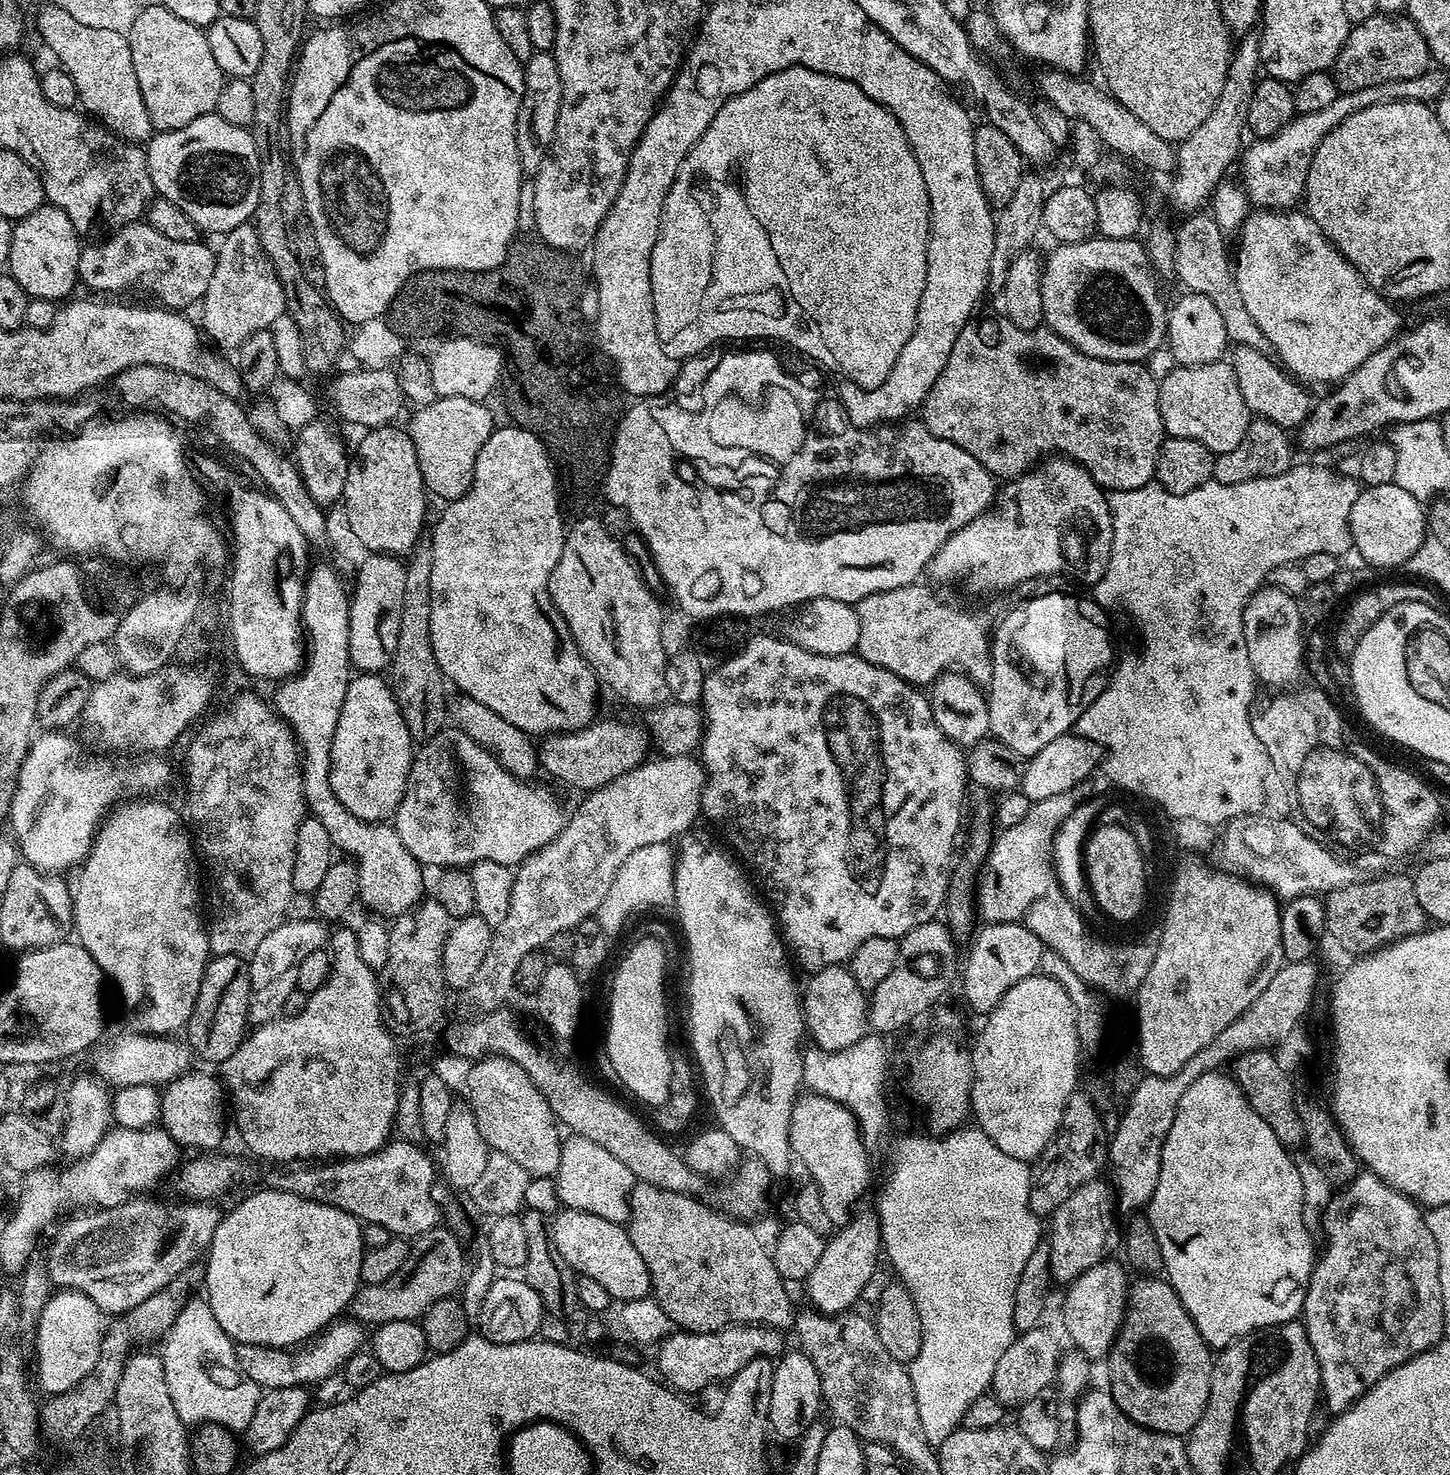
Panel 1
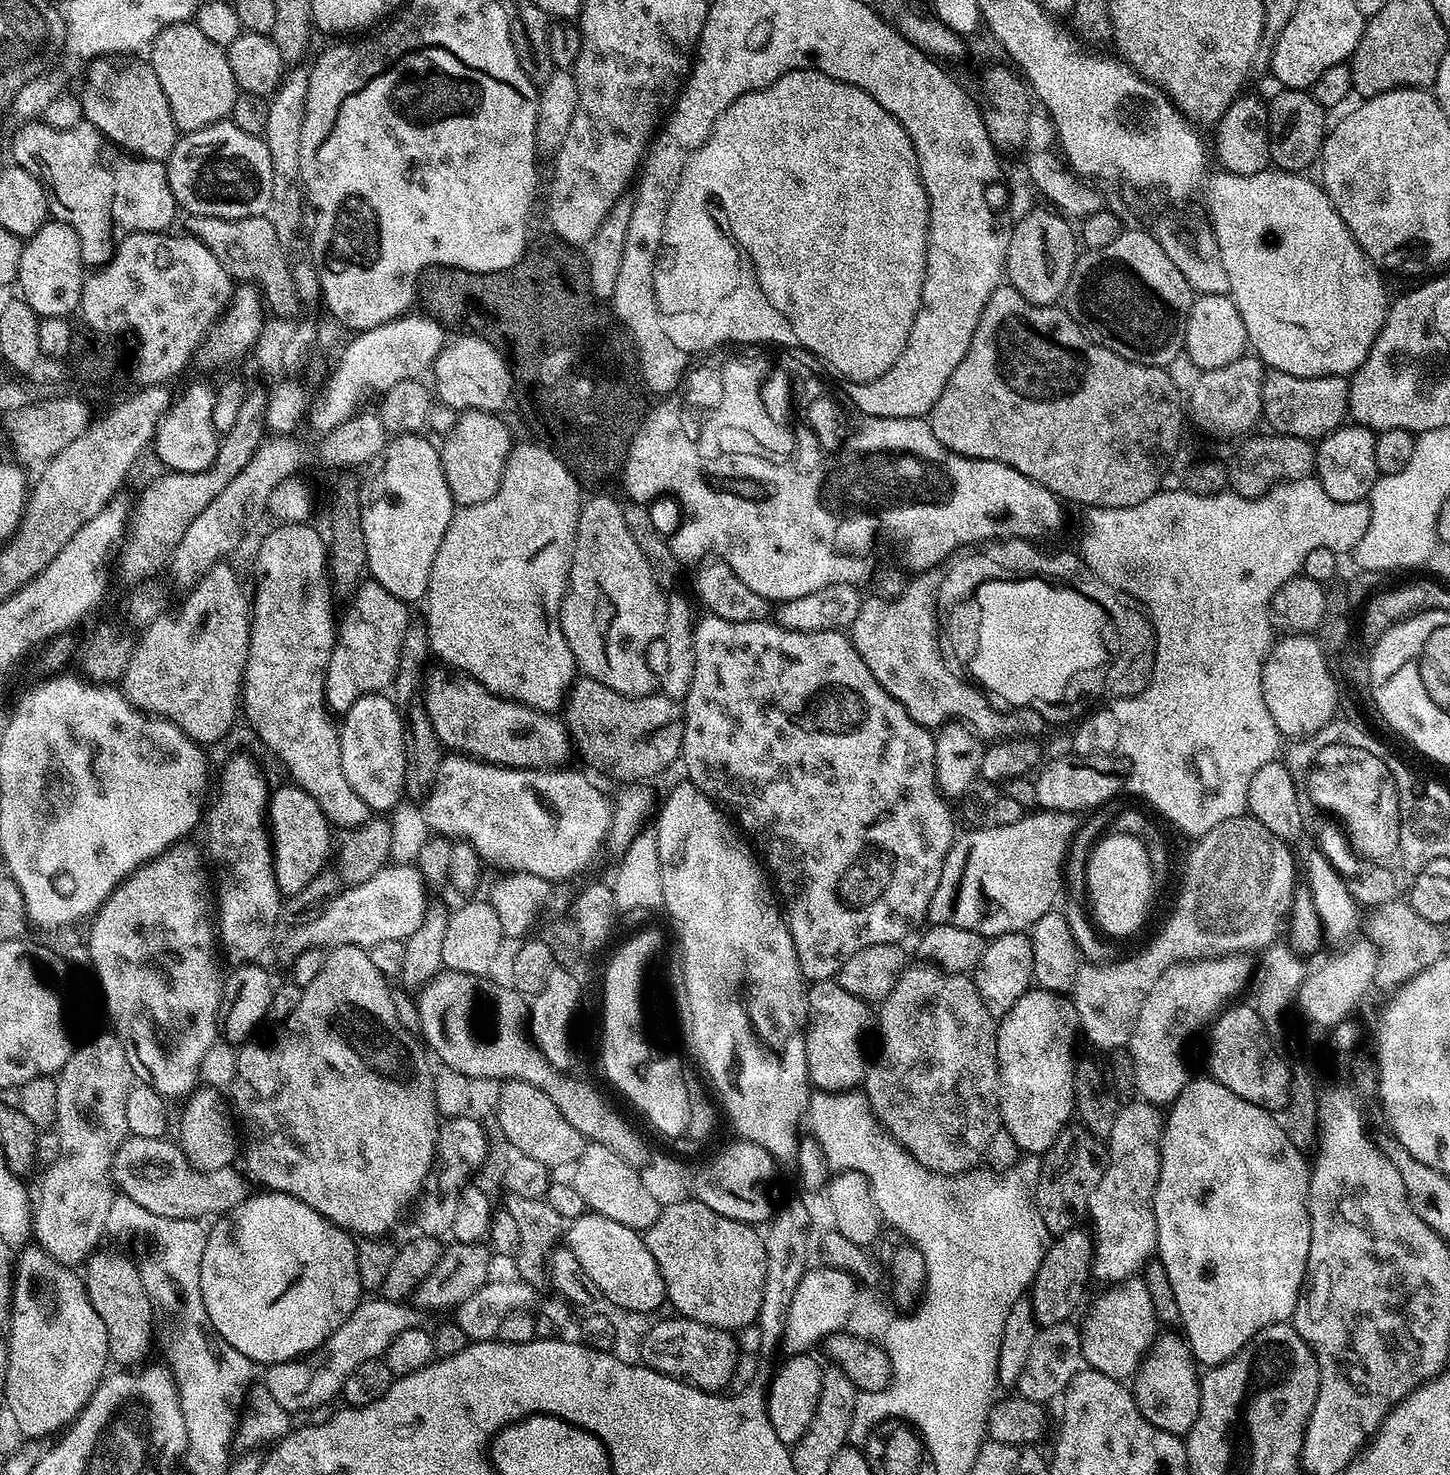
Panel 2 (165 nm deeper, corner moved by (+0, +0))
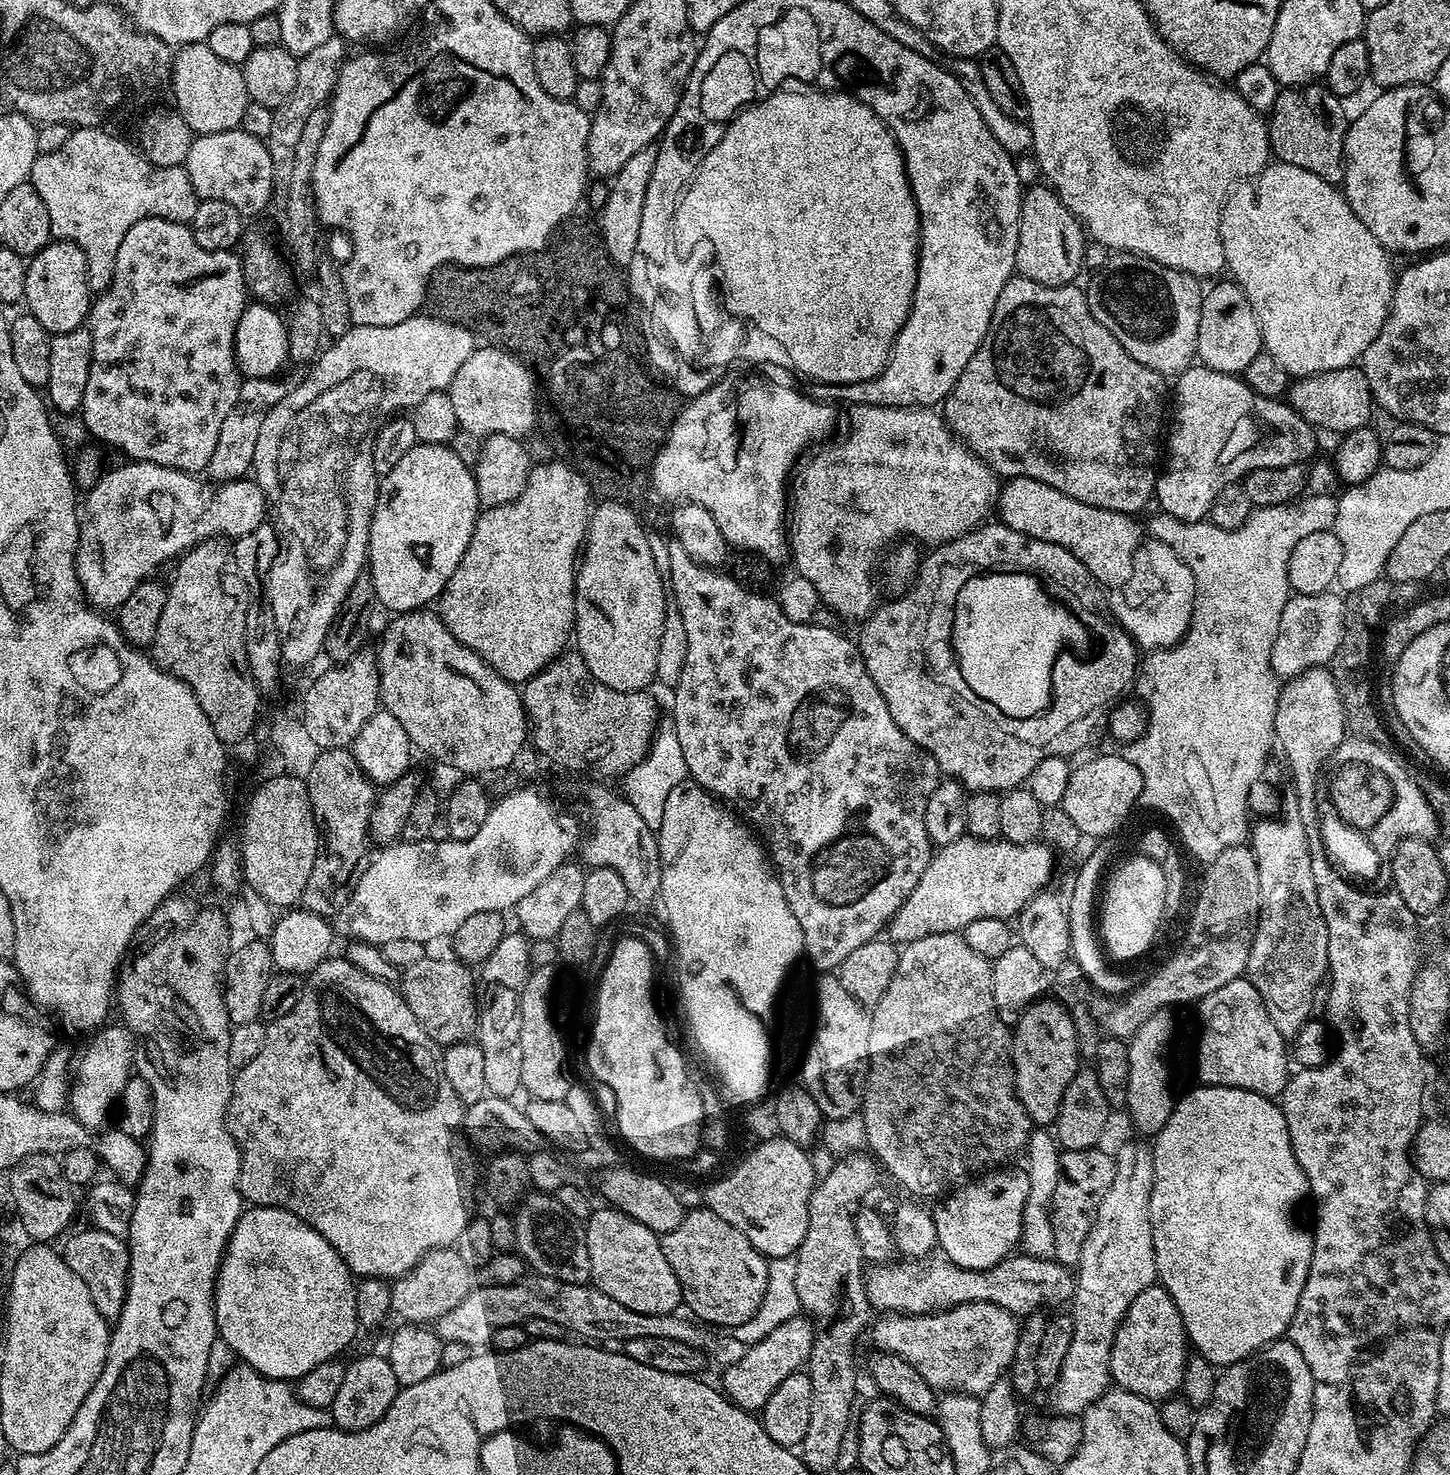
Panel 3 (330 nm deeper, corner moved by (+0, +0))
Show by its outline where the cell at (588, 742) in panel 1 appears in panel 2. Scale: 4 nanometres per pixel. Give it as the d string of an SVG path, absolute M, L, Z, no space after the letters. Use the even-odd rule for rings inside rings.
M440 668L434 669L433 672L431 669L427 673L422 689L422 706L430 714L434 734L438 734L445 749L507 768L558 768L569 763L568 755L573 755L574 745L572 737L568 735L568 728L559 715L539 712L538 709L520 704L517 700L496 696L470 676L452 674L447 680L444 677L445 669Z

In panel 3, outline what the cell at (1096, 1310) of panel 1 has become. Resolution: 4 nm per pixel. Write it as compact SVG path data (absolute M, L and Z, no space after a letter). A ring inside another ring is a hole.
M1163 1286L1142 1290L1122 1318L1110 1350L1111 1383L1153 1402L1175 1397L1183 1386L1184 1369L1190 1357L1188 1334L1174 1298Z

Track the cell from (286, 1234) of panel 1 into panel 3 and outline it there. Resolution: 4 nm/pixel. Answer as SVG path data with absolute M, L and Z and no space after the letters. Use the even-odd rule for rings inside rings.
M252 1206L241 1211L238 1222L228 1239L228 1245L216 1275L216 1297L214 1298L216 1331L219 1339L227 1342L233 1353L243 1363L251 1366L254 1371L260 1372L263 1376L269 1376L272 1380L295 1382L301 1376L310 1374L310 1370L314 1370L314 1366L322 1366L322 1362L337 1359L341 1355L339 1352L355 1338L356 1332L358 1333L356 1307L354 1306L356 1285L357 1281L354 1279L352 1271L346 1266L346 1262L340 1257L338 1250L334 1250L334 1246L330 1246L330 1242L326 1242L326 1238L322 1238L322 1234L318 1234L318 1230L314 1230L306 1222L302 1222L302 1218L290 1214L290 1210Z

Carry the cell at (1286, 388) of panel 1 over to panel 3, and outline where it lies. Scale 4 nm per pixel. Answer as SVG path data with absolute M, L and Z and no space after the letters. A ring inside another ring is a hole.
M1356 366L1293 379L1286 393L1286 400L1314 428L1326 427L1341 434L1365 427L1372 412L1374 413L1370 382L1366 382L1366 374Z

